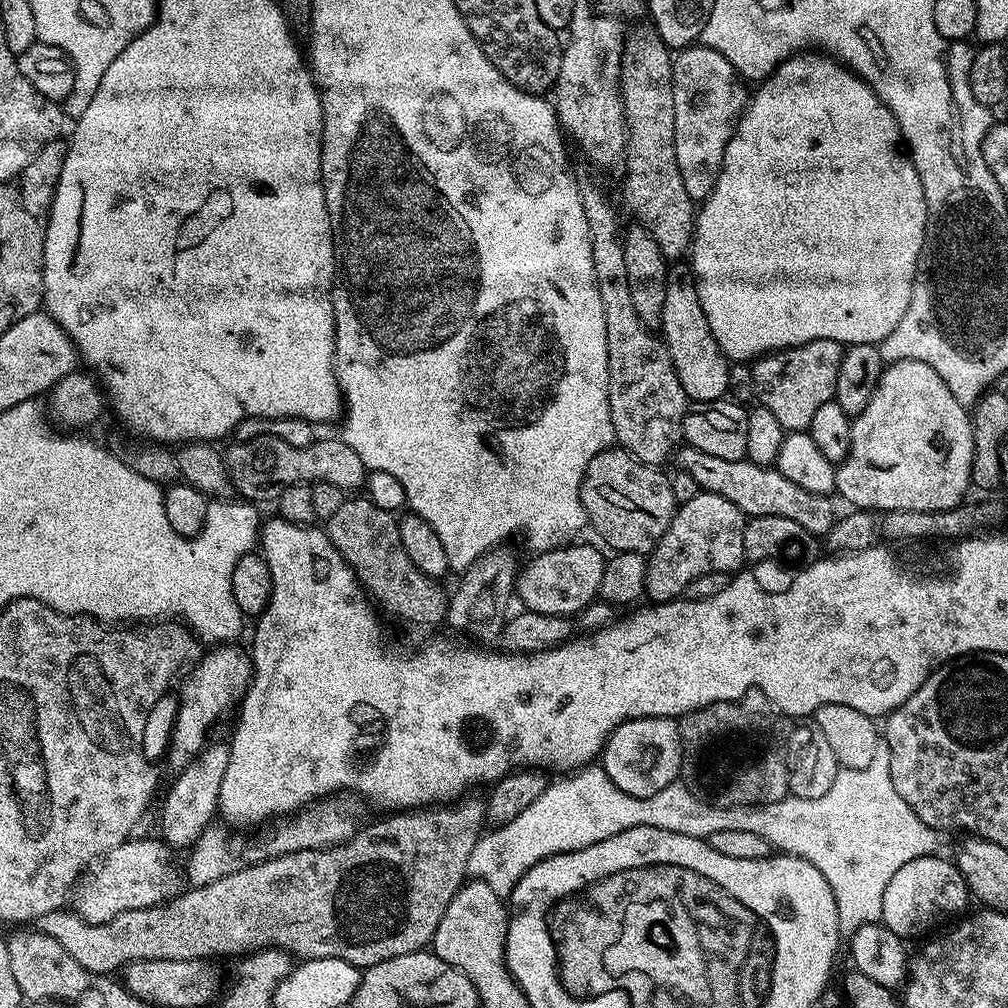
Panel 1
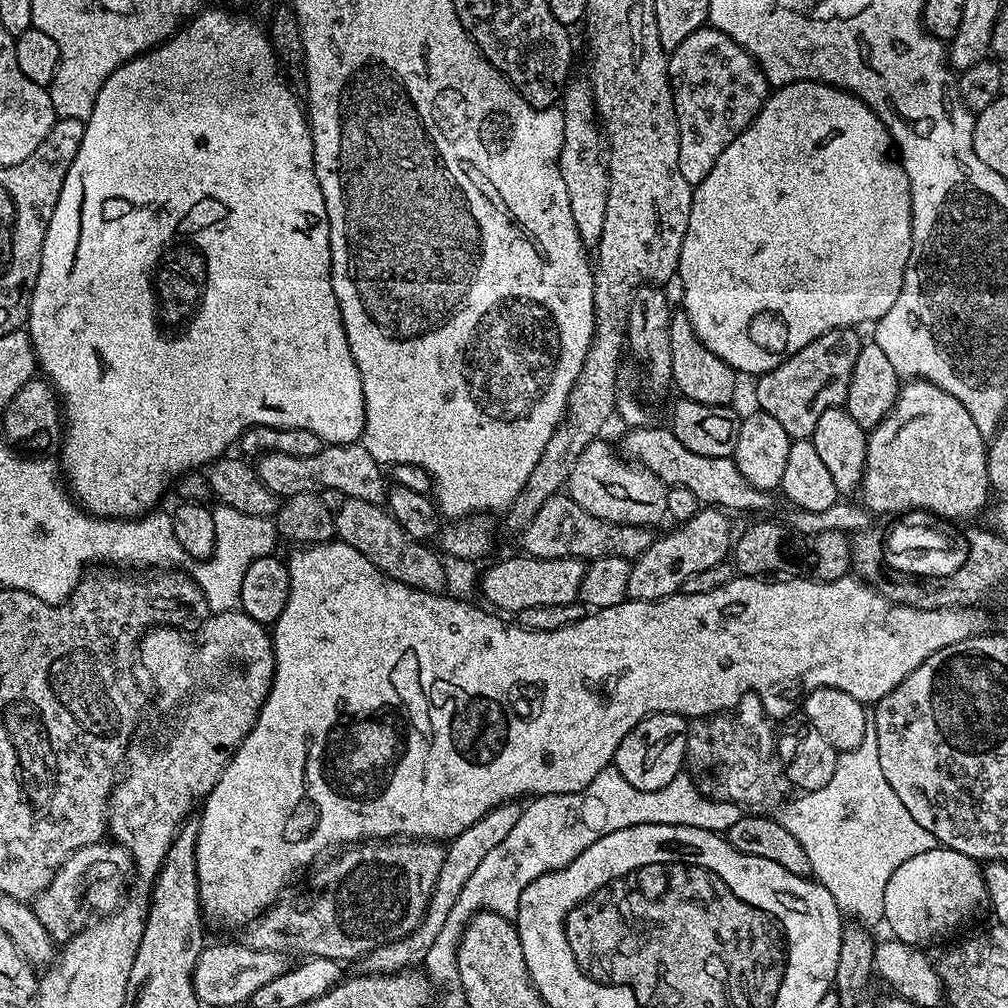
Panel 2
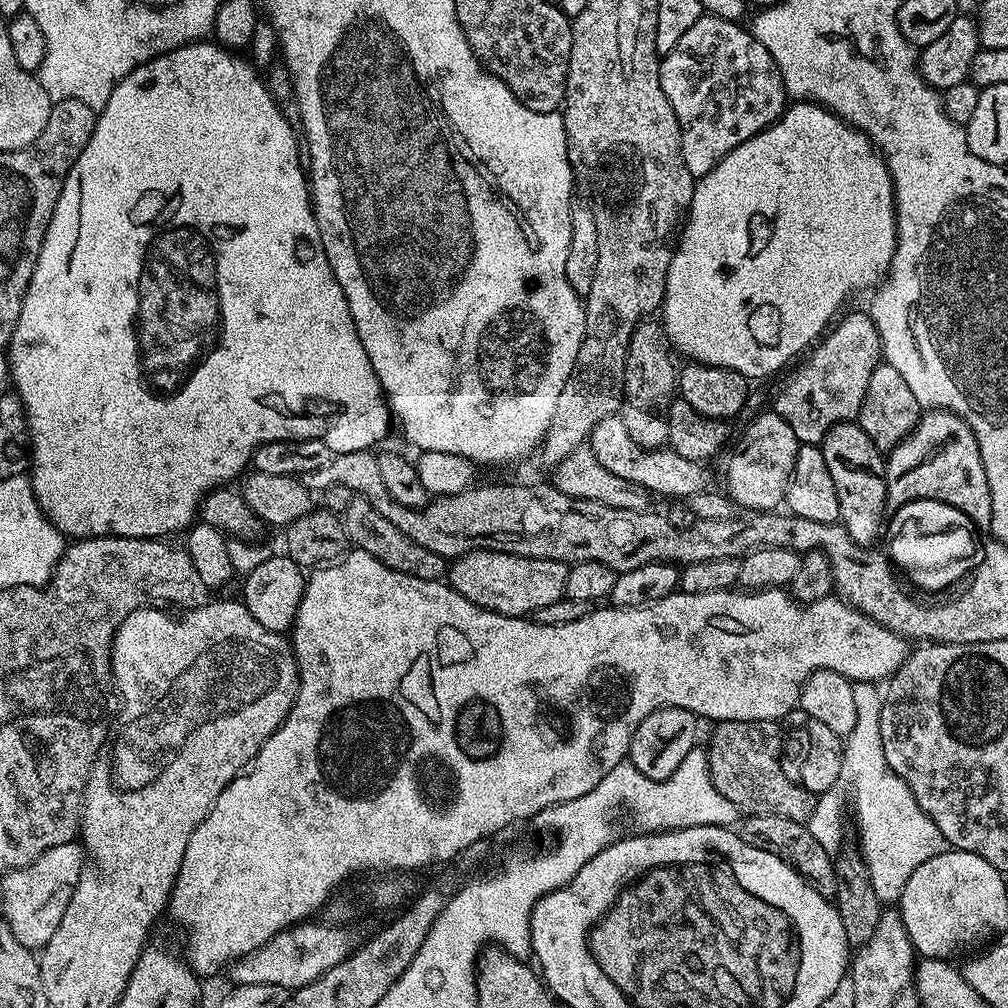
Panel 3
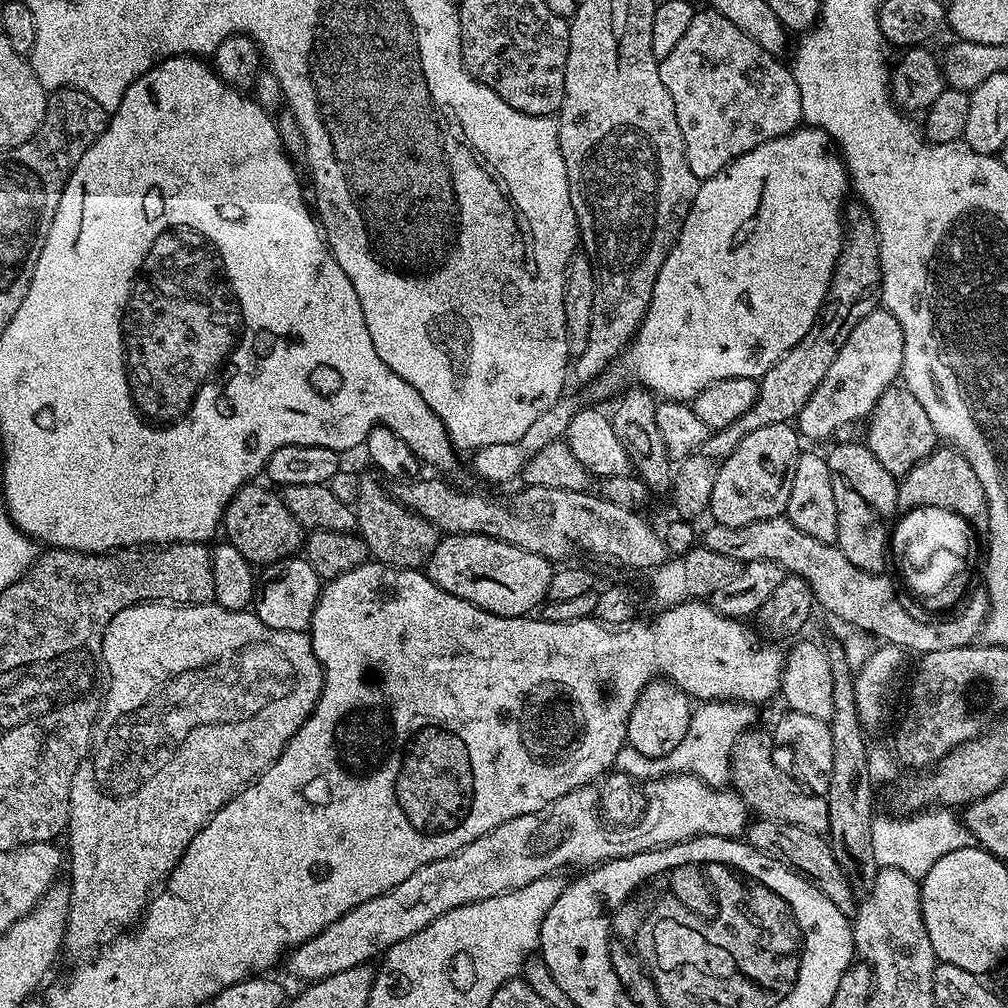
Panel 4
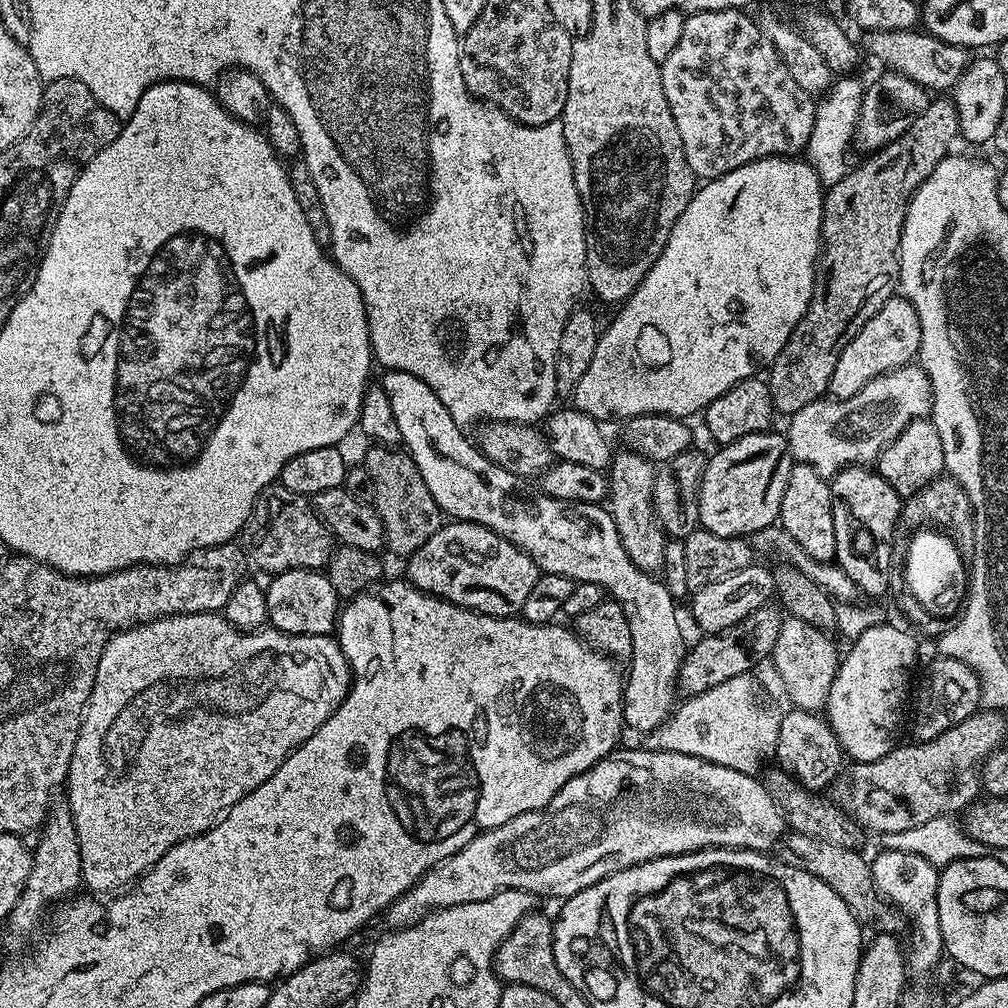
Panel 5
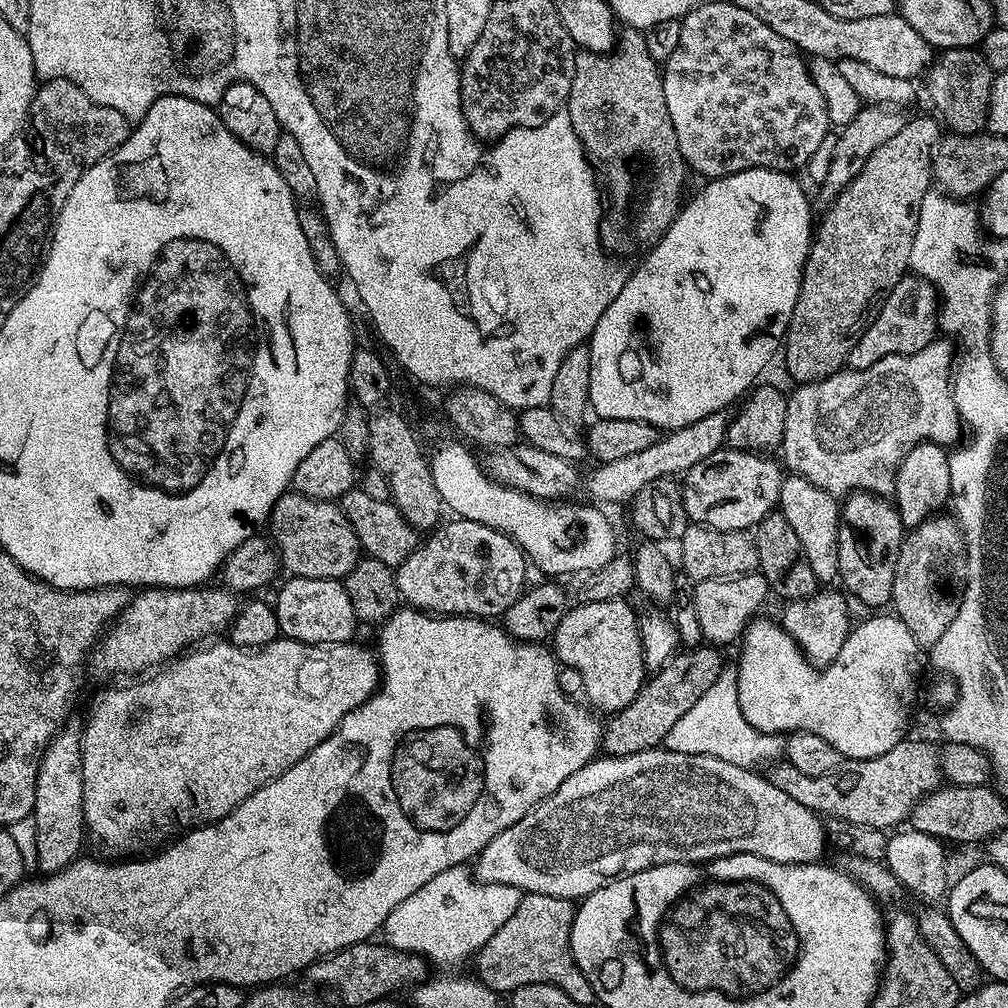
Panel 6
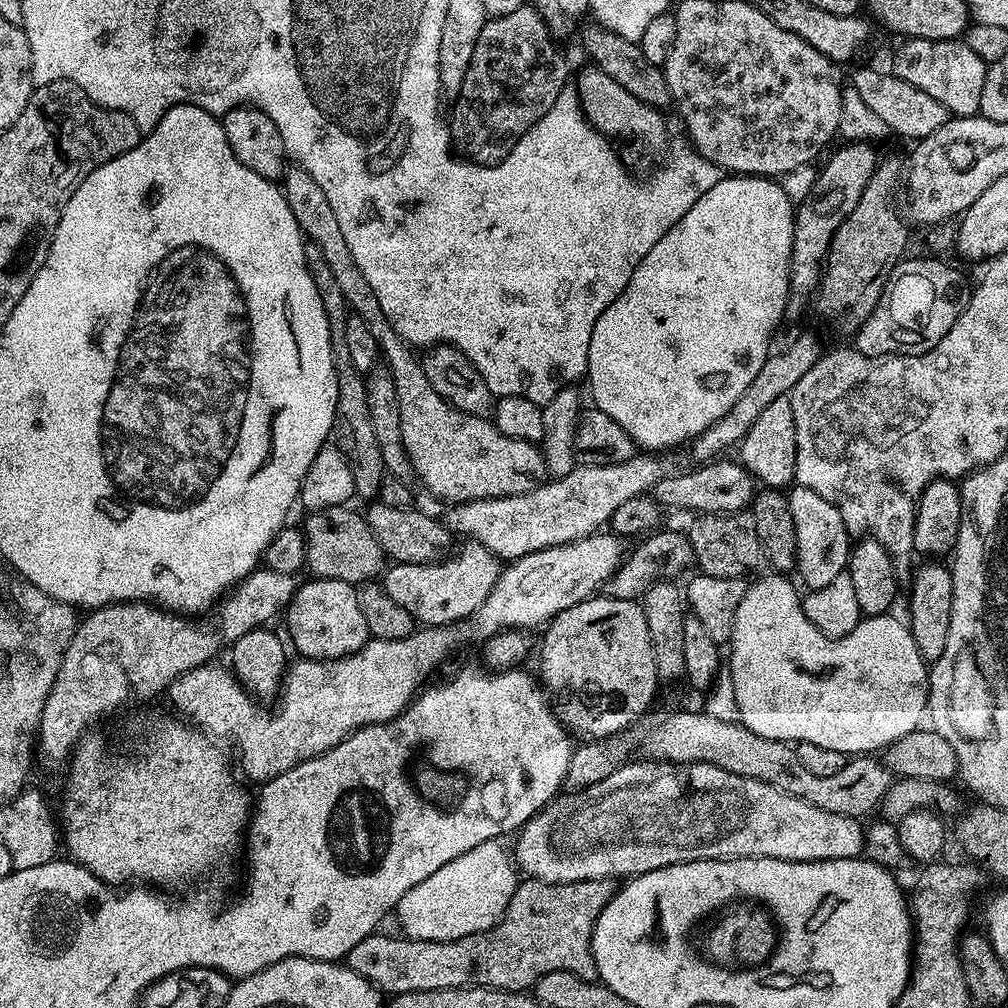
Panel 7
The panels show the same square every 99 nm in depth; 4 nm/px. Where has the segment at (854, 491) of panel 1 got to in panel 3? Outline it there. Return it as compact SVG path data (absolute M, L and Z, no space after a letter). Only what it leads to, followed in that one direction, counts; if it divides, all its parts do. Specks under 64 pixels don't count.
M925 411L911 434L903 442L896 445L891 452L887 453L884 480L888 483L886 498L888 499L889 509L901 508L903 504L909 504L915 500L937 500L962 510L962 514L966 514L966 518L970 518L970 522L977 530L991 529L990 486L986 486L986 470L980 457L978 444L974 434L966 426L966 422L955 416L953 412Z

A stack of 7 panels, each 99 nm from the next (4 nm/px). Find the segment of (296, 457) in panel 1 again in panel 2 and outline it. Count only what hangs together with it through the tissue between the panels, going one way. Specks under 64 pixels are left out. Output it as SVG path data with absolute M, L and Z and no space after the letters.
M360 442L355 444L329 444L321 447L318 454L310 454L310 458L294 458L288 454L268 452L255 461L254 467L258 478L266 486L266 490L273 492L277 498L287 498L303 492L318 494L322 490L342 490L342 494L346 494L349 500L361 500L362 502L379 505L383 505L386 500L386 483L384 484L384 476L380 473L383 472L381 465L376 463L376 460L370 454L370 450L366 450L363 443Z

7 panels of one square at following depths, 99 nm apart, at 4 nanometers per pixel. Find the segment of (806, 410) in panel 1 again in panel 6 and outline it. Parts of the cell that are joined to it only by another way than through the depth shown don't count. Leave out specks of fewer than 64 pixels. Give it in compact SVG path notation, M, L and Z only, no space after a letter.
M905 274L888 291L878 311L867 321L864 333L856 340L854 350L850 350L847 367L874 366L874 362L894 354L909 356L931 344L937 332L938 293L936 289L920 276Z

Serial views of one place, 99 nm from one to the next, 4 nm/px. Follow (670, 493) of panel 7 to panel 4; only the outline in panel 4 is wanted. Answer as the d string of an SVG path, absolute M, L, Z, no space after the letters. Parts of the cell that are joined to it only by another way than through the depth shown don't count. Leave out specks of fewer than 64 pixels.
M791 423L762 426L742 442L722 462L714 490L710 494L711 519L722 526L746 526L766 518L785 515L790 502L790 482L794 482L794 466L802 451L802 437Z

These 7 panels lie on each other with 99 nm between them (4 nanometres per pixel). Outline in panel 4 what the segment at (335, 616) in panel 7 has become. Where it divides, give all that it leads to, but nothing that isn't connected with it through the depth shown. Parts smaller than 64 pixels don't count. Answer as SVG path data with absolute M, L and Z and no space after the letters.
M299 555L287 556L285 560L259 569L254 597L255 614L262 623L270 626L270 630L308 632L312 626L321 587L320 575L314 570L314 566L310 566L307 558Z

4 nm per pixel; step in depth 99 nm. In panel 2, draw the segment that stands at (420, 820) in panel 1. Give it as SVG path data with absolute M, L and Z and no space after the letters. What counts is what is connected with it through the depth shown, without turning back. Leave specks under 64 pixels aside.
M411 838L361 842L345 847L337 860L330 861L321 872L311 873L312 881L305 892L296 892L293 896L285 895L266 909L257 920L247 925L242 942L254 950L274 950L289 954L305 952L303 955L308 958L321 956L337 962L359 961L367 952L378 950L378 946L386 946L398 938L406 938L422 923L430 894L434 894L434 886L442 870L445 849L443 843L435 840Z

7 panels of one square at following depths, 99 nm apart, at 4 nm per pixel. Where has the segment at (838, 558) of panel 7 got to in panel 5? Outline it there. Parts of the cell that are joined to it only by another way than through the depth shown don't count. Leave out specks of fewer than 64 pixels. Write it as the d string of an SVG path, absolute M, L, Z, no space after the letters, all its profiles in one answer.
M793 463L790 482L786 482L786 494L782 494L782 510L779 527L784 528L814 558L823 564L830 564L836 558L834 538L834 510L832 509L832 485L814 466Z

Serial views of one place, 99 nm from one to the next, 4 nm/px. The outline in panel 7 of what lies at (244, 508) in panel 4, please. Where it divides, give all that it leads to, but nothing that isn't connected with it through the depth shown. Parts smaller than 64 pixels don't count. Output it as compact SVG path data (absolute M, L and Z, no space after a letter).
M352 506L327 508L307 518L309 520L302 524L304 562L313 577L359 586L375 581L385 571L386 557L378 538L374 538L367 519L361 513L359 516Z

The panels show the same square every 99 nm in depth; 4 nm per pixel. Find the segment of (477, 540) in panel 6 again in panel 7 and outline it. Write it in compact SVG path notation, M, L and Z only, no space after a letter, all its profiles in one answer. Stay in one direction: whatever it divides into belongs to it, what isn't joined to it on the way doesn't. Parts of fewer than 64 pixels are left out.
M464 542L455 554L434 564L397 564L383 573L382 586L406 614L416 619L420 626L456 626L467 621L490 598L494 582L498 582L502 561L486 546Z

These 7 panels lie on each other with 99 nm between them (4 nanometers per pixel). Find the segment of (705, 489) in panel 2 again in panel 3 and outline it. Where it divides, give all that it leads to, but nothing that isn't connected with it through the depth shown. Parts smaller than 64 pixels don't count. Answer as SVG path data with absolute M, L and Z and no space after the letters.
M619 414L602 418L602 422L598 422L598 426L594 426L594 430L588 435L586 444L598 458L599 465L610 470L610 474L616 474L626 482L634 482L634 486L642 486L649 494L656 495L657 492L660 496L674 496L670 498L689 498L709 487L708 472L701 461L682 458L682 454L673 452L667 446L662 448L638 446L638 442L630 438L630 433Z

